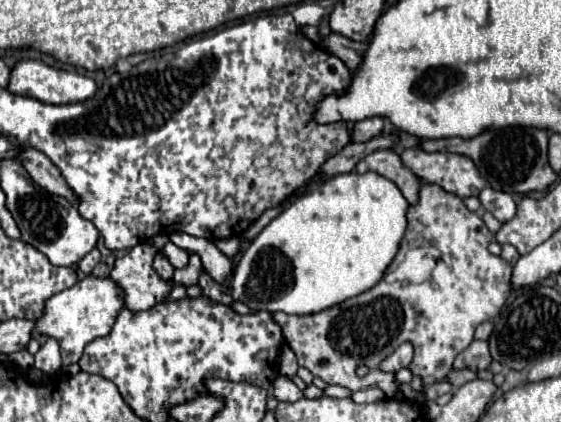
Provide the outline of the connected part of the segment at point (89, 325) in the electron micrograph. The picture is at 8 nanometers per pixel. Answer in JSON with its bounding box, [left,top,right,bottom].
[33,275,123,365]

